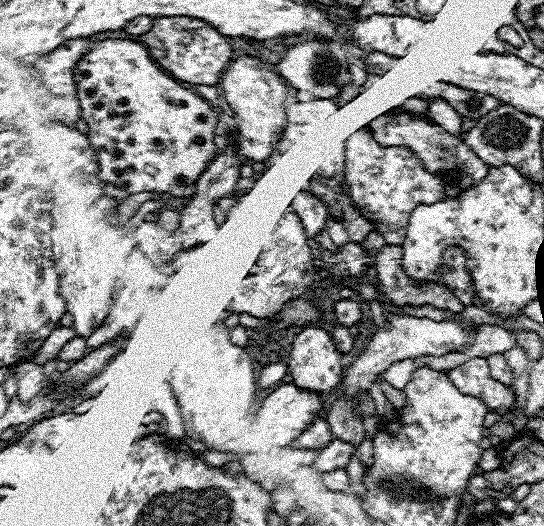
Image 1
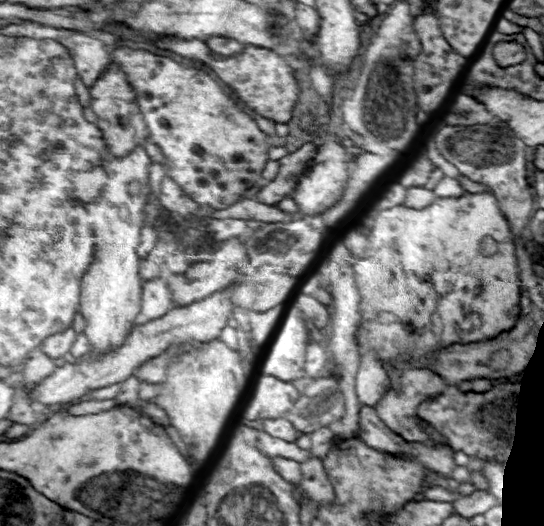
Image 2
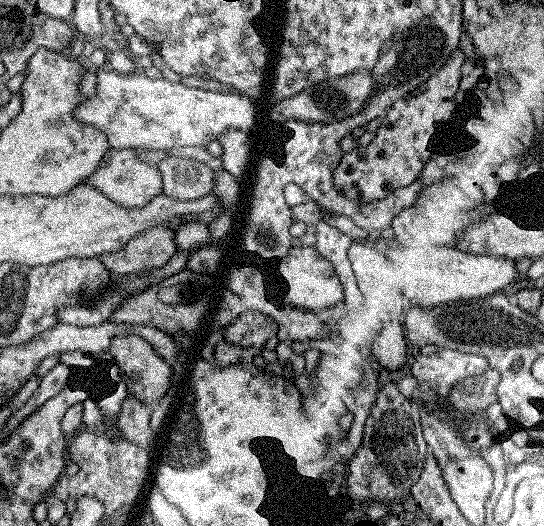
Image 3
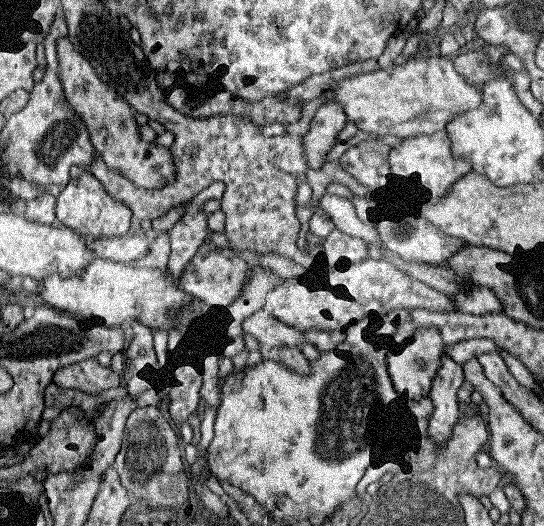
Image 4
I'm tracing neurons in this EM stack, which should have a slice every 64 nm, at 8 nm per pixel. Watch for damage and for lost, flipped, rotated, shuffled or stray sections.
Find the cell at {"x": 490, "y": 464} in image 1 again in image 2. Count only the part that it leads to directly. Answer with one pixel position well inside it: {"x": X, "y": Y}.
{"x": 433, "y": 493}

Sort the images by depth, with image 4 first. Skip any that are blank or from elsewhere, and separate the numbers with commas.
4, 3, 2, 1

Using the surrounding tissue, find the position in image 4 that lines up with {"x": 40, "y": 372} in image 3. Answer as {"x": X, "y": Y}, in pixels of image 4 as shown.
{"x": 508, "y": 359}

